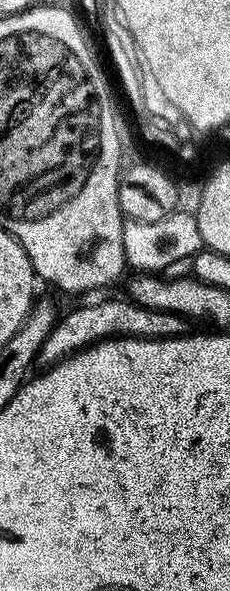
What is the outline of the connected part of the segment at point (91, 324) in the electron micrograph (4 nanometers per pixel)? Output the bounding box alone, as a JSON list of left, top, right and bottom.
[37,297,192,368]

